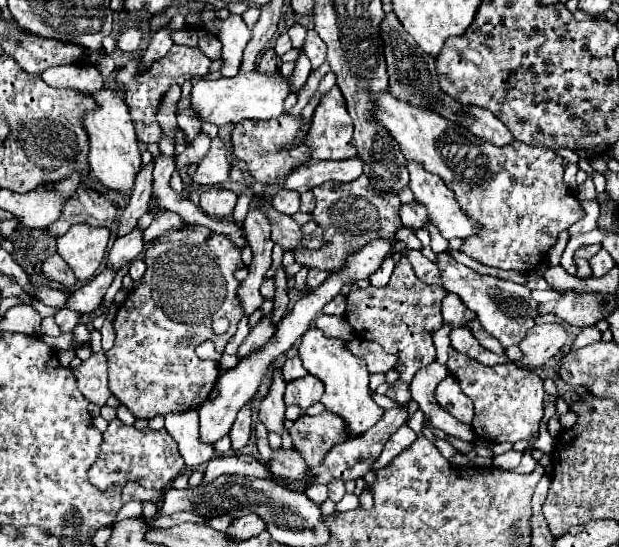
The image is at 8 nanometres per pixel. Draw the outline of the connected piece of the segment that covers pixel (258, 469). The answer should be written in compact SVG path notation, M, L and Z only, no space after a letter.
M217 456L207 464L201 484L209 484L221 474L241 474L249 478L271 478L273 476L253 456Z

